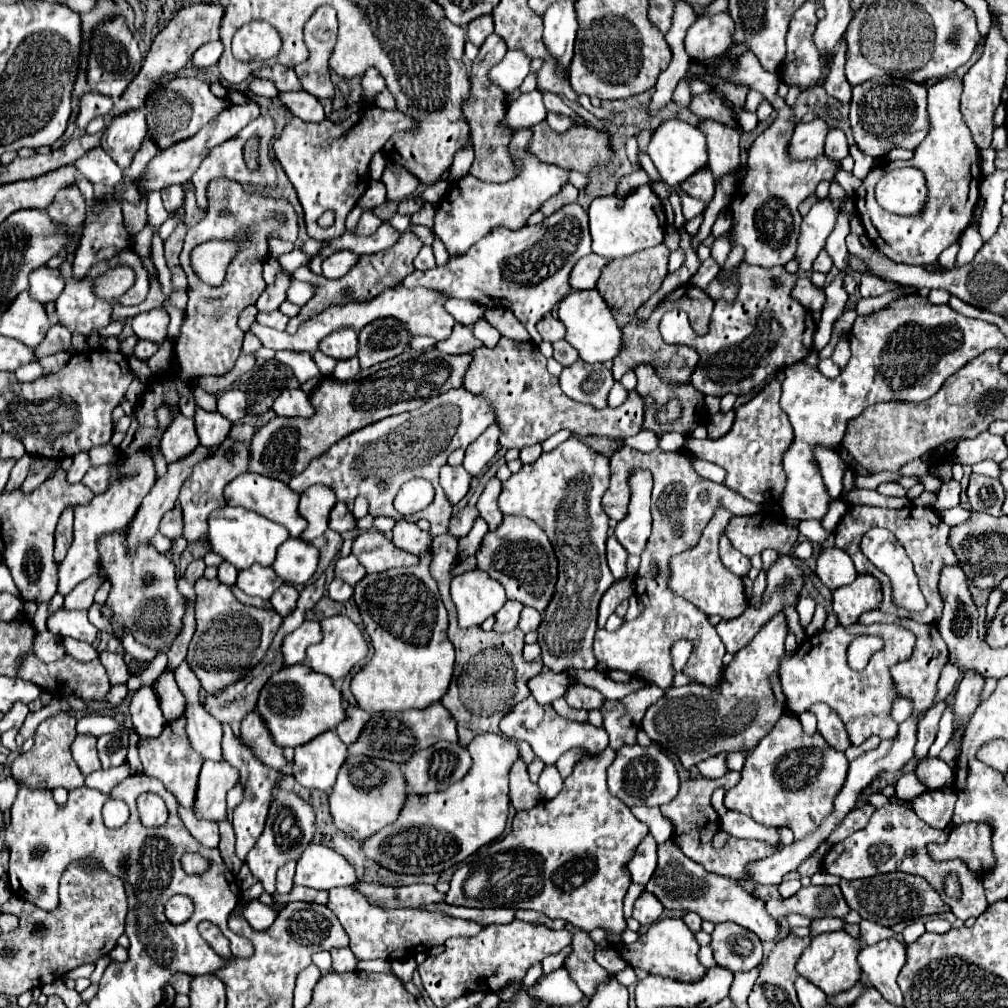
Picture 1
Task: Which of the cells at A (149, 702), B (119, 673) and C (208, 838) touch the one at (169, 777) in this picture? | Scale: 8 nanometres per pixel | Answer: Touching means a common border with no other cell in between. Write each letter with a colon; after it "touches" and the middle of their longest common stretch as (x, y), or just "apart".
A: touches (155, 736)
B: apart
C: touches (184, 806)

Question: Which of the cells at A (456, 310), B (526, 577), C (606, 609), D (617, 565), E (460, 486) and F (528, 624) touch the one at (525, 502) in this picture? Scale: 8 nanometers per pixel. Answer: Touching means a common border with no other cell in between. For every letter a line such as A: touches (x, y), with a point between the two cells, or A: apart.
A: apart
B: touches (551, 546)
C: touches (598, 605)
D: touches (607, 561)
E: apart
F: touches (540, 622)

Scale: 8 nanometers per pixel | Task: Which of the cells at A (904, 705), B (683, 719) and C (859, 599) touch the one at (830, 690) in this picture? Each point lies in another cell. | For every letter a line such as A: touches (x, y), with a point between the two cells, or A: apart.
A: touches (890, 712)
B: touches (780, 685)
C: touches (847, 626)

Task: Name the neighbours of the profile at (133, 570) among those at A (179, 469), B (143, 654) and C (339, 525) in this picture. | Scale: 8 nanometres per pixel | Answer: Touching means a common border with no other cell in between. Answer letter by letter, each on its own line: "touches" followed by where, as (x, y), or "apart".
A: touches (126, 545)
B: touches (139, 642)
C: apart

